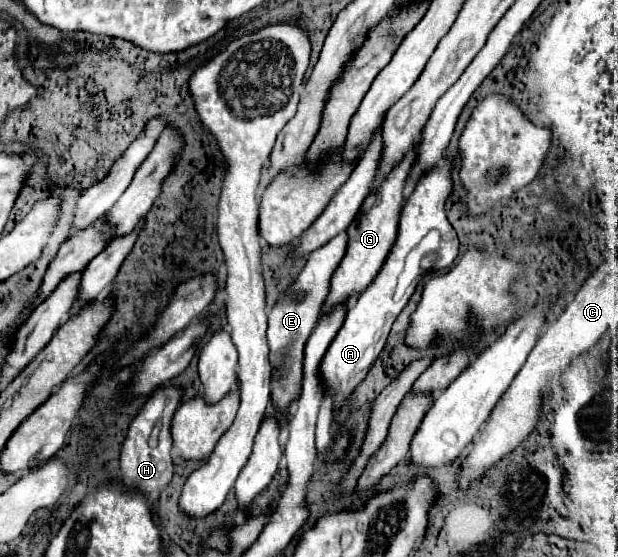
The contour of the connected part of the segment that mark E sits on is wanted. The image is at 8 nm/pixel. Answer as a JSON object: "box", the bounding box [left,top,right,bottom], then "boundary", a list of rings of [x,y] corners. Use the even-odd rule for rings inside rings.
{"box":[268,231,348,415],"boundary":[[[342,231],[340,235],[330,239],[326,245],[312,251],[296,283],[290,287],[292,293],[302,293],[304,297],[300,301],[282,299],[272,307],[268,315],[268,347],[270,347],[270,363],[274,367],[272,369],[272,407],[278,415],[288,415],[300,395],[302,377],[304,377],[304,363],[302,363],[304,343],[308,341],[312,327],[316,327],[316,319],[320,319],[320,307],[328,295],[330,277],[346,253],[346,241],[348,241],[346,231]]]}

